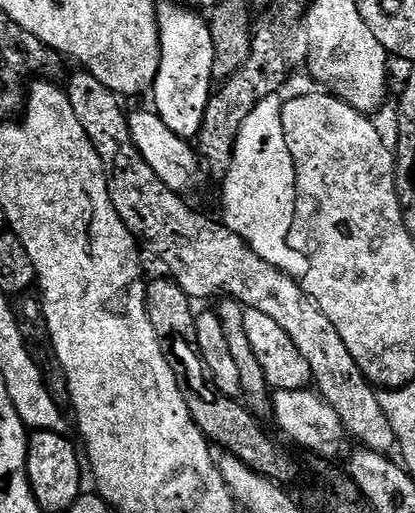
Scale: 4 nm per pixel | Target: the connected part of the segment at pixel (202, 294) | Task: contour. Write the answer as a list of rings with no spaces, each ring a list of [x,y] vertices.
[[[77,72],[71,75],[70,85],[65,86],[66,98],[72,103],[72,111],[76,111],[76,119],[80,119],[80,127],[84,127],[88,139],[96,147],[96,155],[100,155],[102,166],[106,168],[106,182],[112,207],[116,207],[116,215],[120,215],[129,233],[142,244],[143,250],[145,252],[147,250],[156,258],[154,265],[162,272],[159,274],[166,274],[169,280],[175,281],[195,302],[202,301],[205,297],[230,298],[238,301],[246,309],[264,311],[268,319],[280,323],[280,327],[288,331],[288,339],[296,343],[296,351],[300,351],[300,355],[308,359],[310,375],[317,392],[321,393],[322,398],[334,408],[336,415],[340,415],[340,423],[344,423],[347,434],[353,440],[355,437],[359,446],[377,453],[393,454],[398,440],[392,431],[392,425],[388,423],[388,415],[384,415],[381,396],[360,371],[360,367],[356,367],[356,359],[348,355],[348,347],[344,347],[344,339],[340,339],[336,327],[328,323],[328,315],[324,315],[324,311],[320,311],[320,307],[310,300],[310,296],[303,291],[301,284],[295,278],[293,281],[288,274],[281,273],[278,270],[281,268],[277,264],[262,261],[250,249],[250,244],[240,239],[240,235],[236,235],[219,220],[215,218],[212,220],[192,209],[181,194],[168,188],[160,179],[160,175],[156,175],[156,171],[152,171],[152,167],[144,163],[140,151],[130,137],[128,113],[127,110],[122,110],[123,102],[118,94],[104,87],[104,83],[100,83],[100,79],[96,79],[91,73]]]

